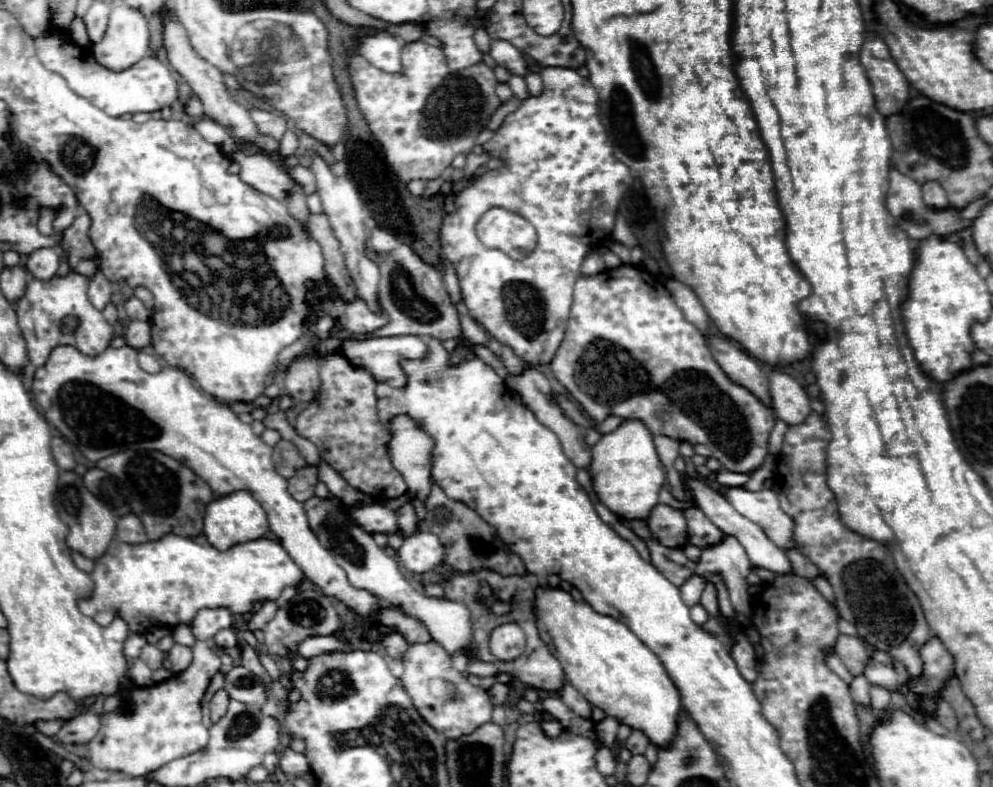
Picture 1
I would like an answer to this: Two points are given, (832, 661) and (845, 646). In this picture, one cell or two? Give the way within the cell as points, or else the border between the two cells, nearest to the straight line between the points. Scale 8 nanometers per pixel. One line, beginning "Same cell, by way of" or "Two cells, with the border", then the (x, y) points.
Two cells, with the border (832, 650), (837, 653), (837, 656), (842, 660), (842, 663), (845, 665), (845, 668), (848, 669), (848, 671), (853, 675), (853, 677)

